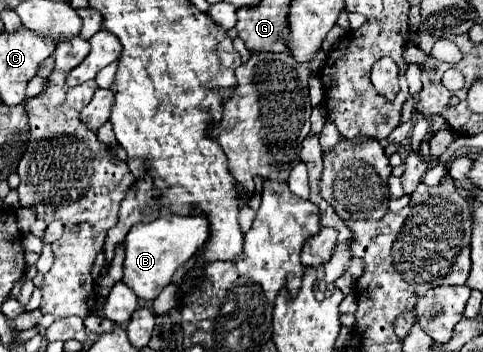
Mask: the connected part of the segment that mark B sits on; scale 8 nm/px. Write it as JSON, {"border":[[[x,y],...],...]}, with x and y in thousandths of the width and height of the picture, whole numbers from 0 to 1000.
{"border":[[[333,611],[308,634],[284,634],[259,679],[259,781],[255,804],[296,855],[317,855],[337,815],[354,804],[358,776],[383,753],[408,707],[424,696],[433,645],[424,611]]]}

